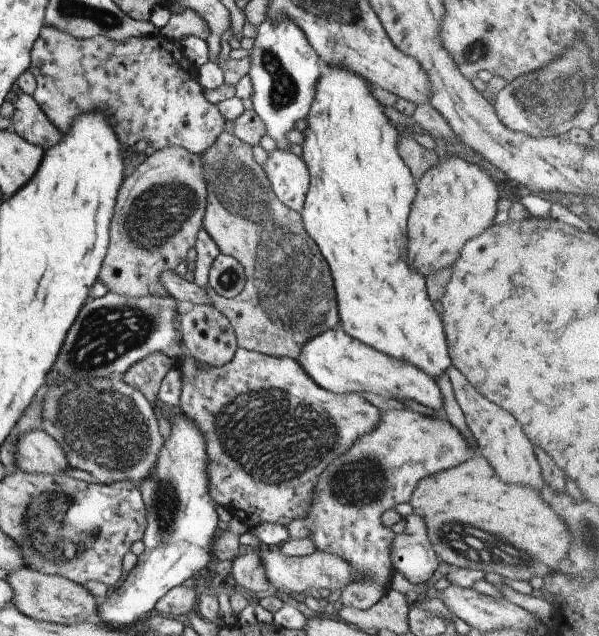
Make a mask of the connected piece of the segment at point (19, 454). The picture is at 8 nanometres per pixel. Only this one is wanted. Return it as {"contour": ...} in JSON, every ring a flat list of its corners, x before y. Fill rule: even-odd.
{"contour":[[34,428,16,440,16,464,18,472,62,474,68,470,62,448,41,428]]}

